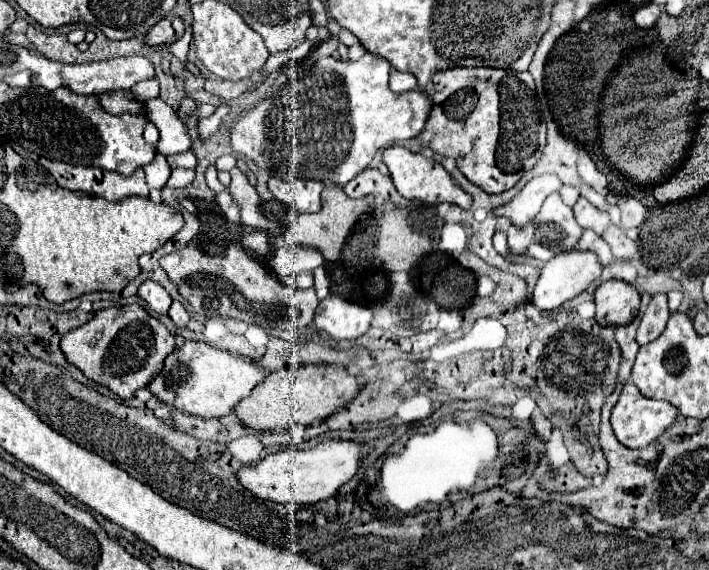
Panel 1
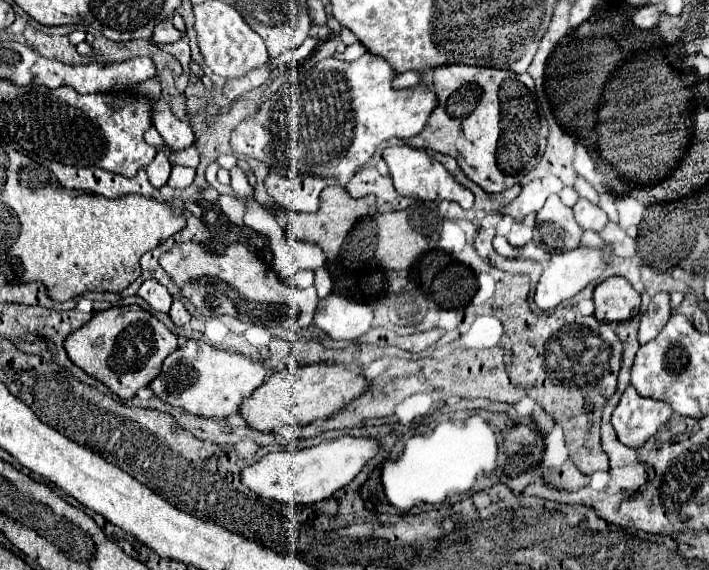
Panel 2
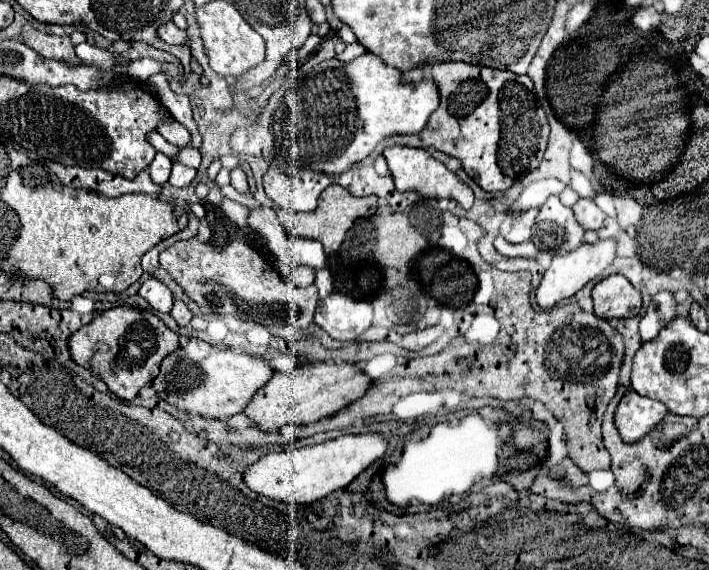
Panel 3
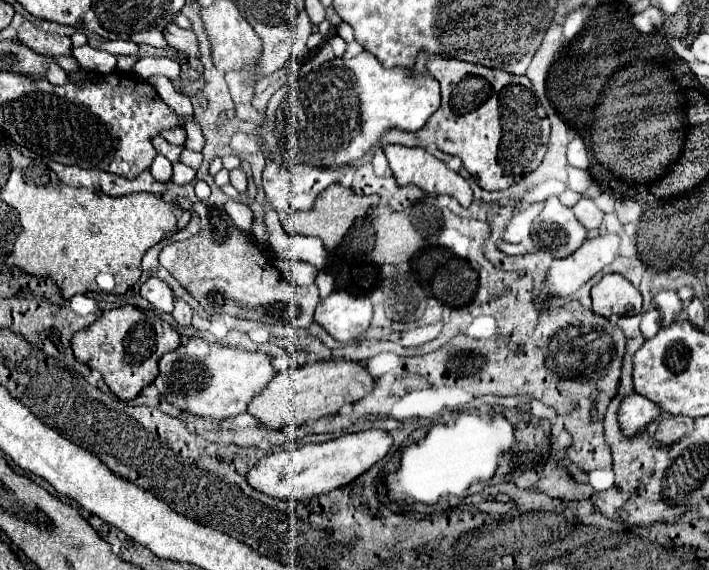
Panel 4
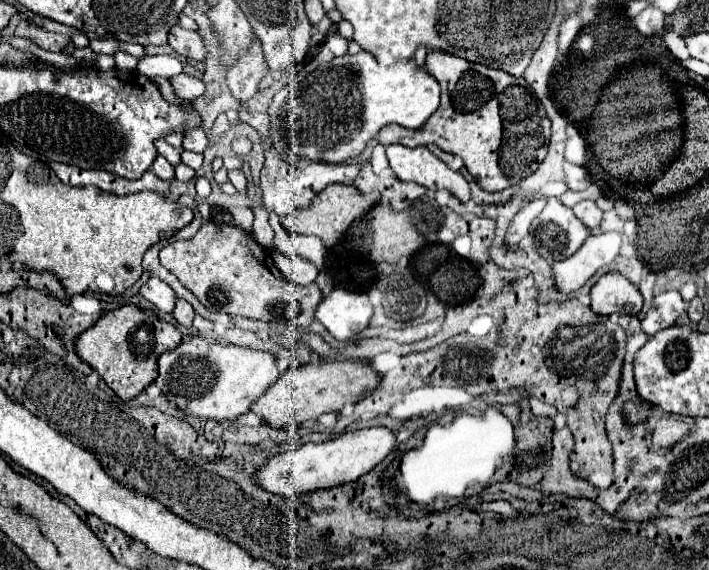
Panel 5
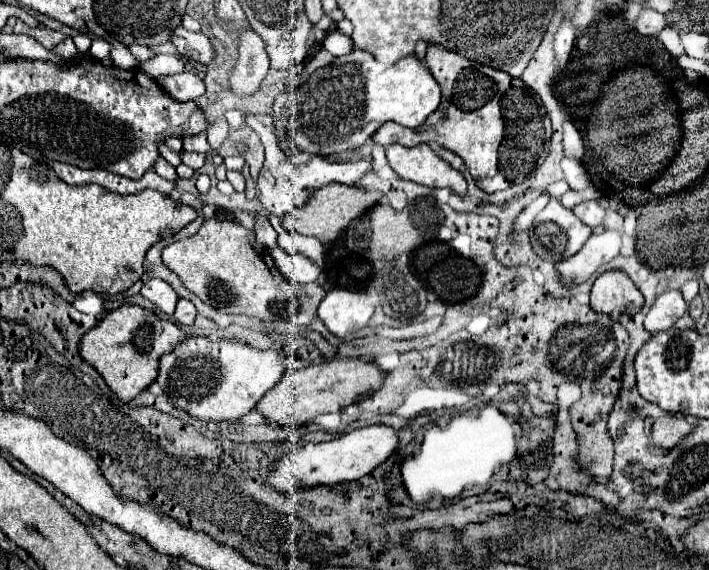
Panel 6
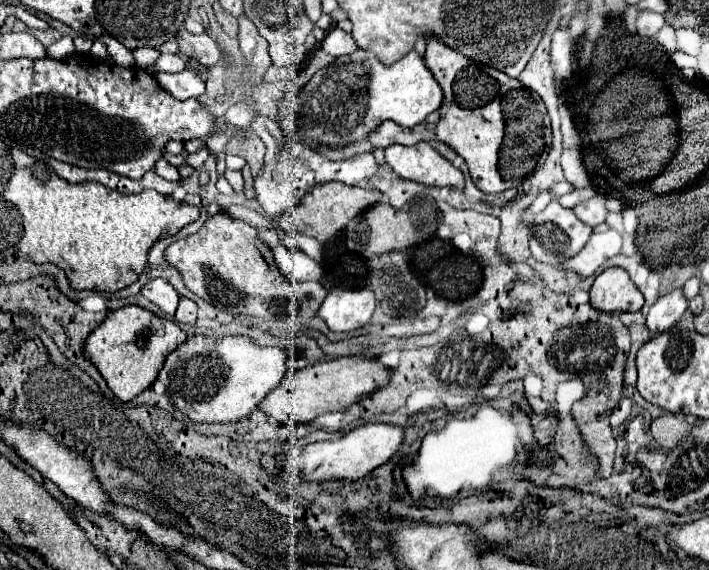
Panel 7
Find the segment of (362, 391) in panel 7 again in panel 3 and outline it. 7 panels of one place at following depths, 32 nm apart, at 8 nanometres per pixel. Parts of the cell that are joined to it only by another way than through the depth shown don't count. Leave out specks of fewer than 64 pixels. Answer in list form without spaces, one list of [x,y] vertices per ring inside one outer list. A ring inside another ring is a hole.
[[[346,362],[304,364],[300,368],[294,368],[292,372],[274,372],[272,380],[268,380],[268,384],[264,384],[260,392],[256,392],[250,404],[246,404],[244,414],[254,422],[256,428],[264,432],[276,432],[286,424],[302,426],[328,418],[346,404],[362,398],[370,386],[372,380],[362,370]]]

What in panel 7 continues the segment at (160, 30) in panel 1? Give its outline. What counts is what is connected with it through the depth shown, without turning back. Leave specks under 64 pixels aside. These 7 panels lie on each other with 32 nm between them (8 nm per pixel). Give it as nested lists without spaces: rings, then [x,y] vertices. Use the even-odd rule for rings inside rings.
[[[180,28],[180,32],[176,32],[176,36],[178,36],[180,54],[194,58],[196,62],[200,62],[208,68],[220,60],[220,48],[208,34],[190,34],[184,28]]]

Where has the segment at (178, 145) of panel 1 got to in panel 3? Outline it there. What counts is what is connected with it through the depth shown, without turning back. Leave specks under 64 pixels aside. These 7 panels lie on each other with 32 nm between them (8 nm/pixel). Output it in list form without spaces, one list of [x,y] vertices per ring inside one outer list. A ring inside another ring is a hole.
[[[172,116],[158,124],[158,132],[166,138],[168,144],[178,146],[178,148],[186,148],[190,144],[190,140],[192,140],[188,128],[184,124],[180,124],[178,120],[174,120]]]

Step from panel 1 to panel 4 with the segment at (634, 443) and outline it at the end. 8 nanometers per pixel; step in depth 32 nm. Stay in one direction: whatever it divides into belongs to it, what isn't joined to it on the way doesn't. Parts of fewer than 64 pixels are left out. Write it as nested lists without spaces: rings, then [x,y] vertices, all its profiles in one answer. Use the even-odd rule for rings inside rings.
[[[634,392],[634,394],[626,396],[618,408],[620,430],[626,438],[634,438],[640,432],[644,432],[648,428],[648,424],[658,420],[662,412],[664,410],[660,408],[660,404],[646,400],[644,396],[638,396]]]

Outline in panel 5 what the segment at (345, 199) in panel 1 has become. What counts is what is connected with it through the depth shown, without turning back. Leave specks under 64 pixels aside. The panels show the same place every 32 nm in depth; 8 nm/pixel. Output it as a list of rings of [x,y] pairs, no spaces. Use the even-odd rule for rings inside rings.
[[[332,184],[328,188],[324,188],[314,200],[312,200],[312,206],[306,208],[306,210],[296,210],[296,212],[290,212],[286,218],[284,218],[284,228],[290,232],[290,234],[314,234],[314,236],[320,236],[324,246],[326,248],[332,248],[340,238],[342,234],[348,230],[348,226],[360,218],[362,214],[366,214],[368,210],[372,210],[376,204],[380,202],[380,194],[362,194],[358,192],[354,186],[346,186],[346,184]]]

